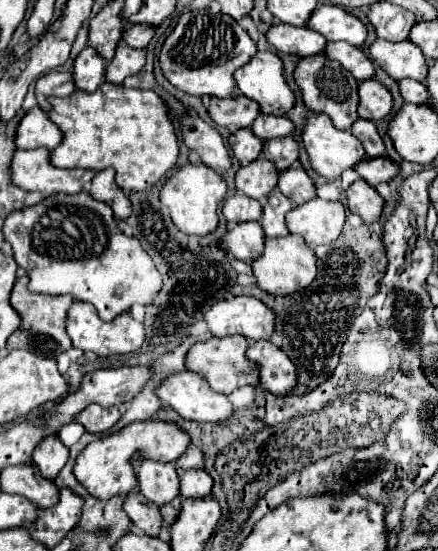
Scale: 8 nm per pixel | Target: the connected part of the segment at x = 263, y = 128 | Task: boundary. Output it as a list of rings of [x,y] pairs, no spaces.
[[[259,115],[253,125],[251,125],[253,133],[263,139],[263,141],[269,141],[269,139],[279,139],[279,137],[287,137],[287,135],[293,135],[295,131],[295,123],[287,117],[271,117],[271,115]]]

